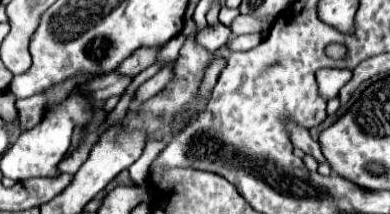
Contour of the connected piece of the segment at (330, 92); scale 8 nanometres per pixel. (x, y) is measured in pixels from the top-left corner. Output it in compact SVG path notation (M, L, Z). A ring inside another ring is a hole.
M322 68L316 72L316 80L318 80L318 88L320 94L324 94L326 100L338 96L340 88L352 78L352 70L348 68Z

